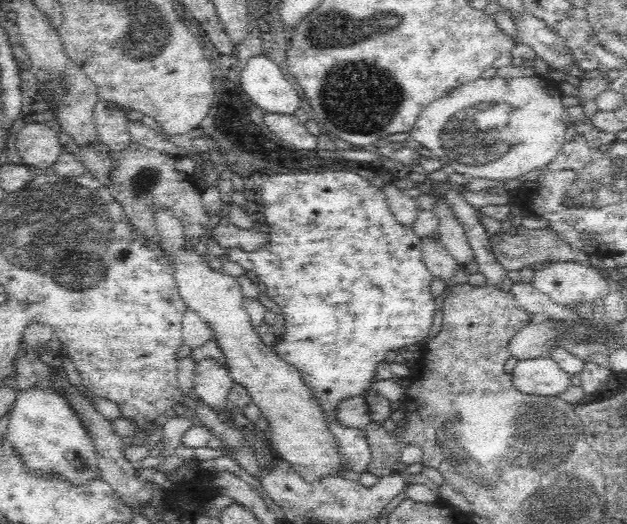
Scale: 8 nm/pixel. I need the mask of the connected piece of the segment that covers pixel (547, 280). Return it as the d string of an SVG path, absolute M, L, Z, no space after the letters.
M558 261L542 268L534 276L534 288L560 306L576 309L577 304L591 306L609 295L607 281L592 268L578 262Z

